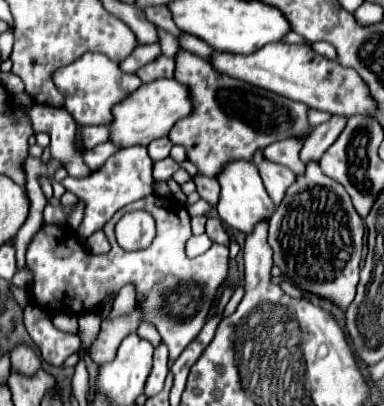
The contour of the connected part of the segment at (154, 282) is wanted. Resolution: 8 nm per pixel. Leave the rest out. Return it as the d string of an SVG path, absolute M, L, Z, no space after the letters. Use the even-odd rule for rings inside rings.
M149 195L123 209L119 209L103 227L111 245L107 255L91 255L73 237L71 229L57 225L43 225L27 247L27 267L33 271L31 297L43 309L57 309L63 313L83 313L99 307L109 293L117 293L125 283L135 283L137 297L145 303L145 319L153 321L161 339L169 347L169 359L175 361L183 349L199 335L209 317L219 289L227 281L229 249L213 243L207 259L187 259L185 243L189 239L189 215L185 205L173 197ZM129 211L147 211L155 219L157 235L147 249L125 251L115 241L115 225Z

